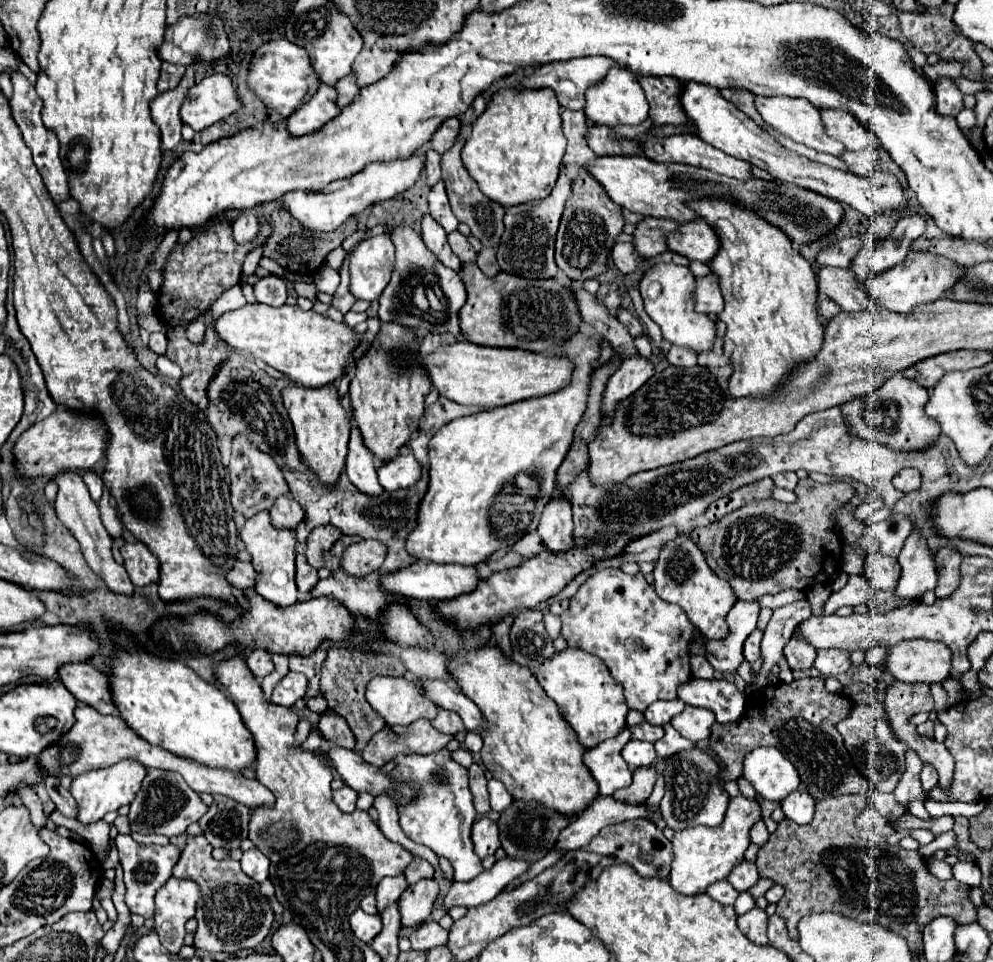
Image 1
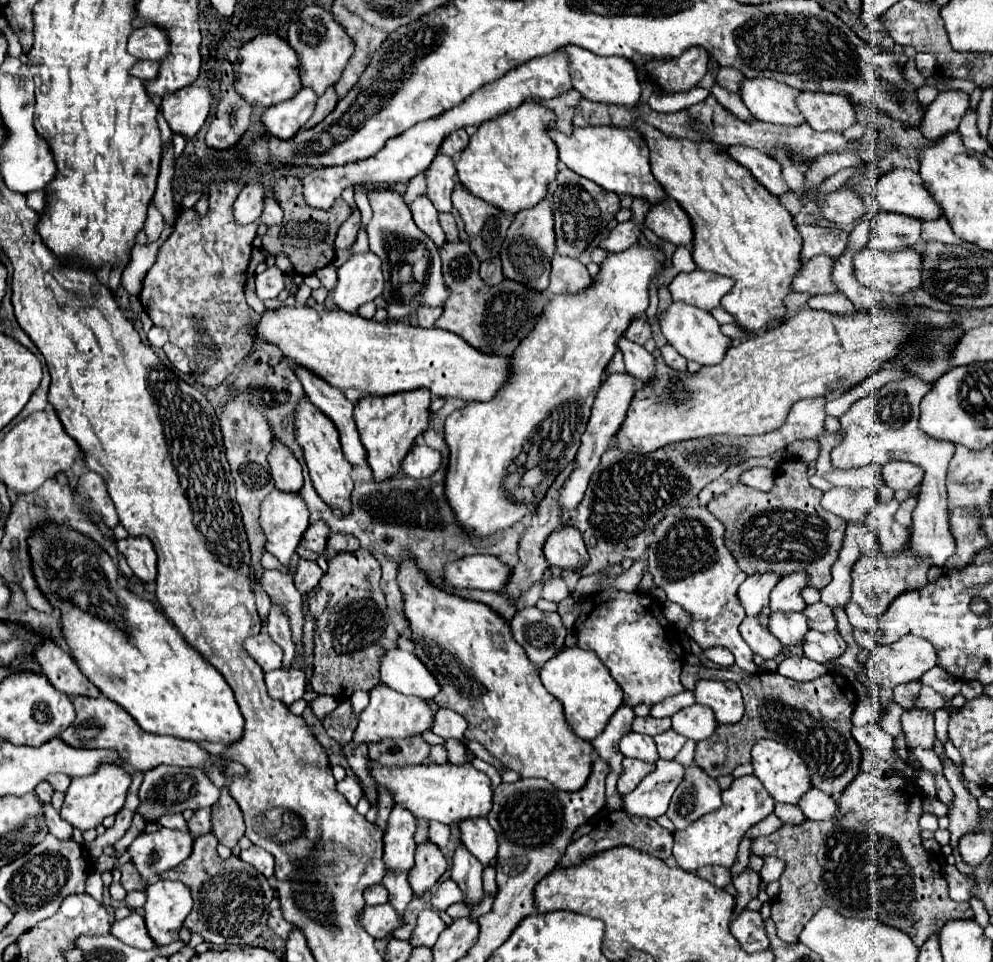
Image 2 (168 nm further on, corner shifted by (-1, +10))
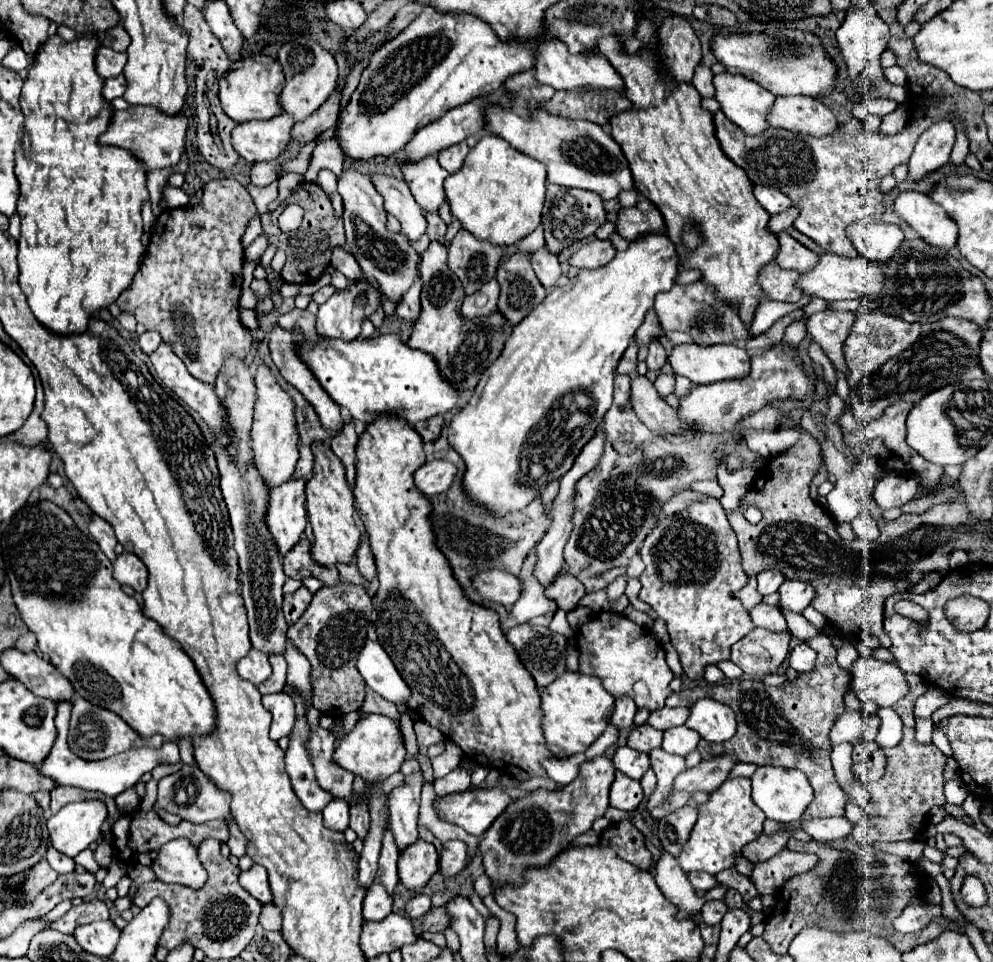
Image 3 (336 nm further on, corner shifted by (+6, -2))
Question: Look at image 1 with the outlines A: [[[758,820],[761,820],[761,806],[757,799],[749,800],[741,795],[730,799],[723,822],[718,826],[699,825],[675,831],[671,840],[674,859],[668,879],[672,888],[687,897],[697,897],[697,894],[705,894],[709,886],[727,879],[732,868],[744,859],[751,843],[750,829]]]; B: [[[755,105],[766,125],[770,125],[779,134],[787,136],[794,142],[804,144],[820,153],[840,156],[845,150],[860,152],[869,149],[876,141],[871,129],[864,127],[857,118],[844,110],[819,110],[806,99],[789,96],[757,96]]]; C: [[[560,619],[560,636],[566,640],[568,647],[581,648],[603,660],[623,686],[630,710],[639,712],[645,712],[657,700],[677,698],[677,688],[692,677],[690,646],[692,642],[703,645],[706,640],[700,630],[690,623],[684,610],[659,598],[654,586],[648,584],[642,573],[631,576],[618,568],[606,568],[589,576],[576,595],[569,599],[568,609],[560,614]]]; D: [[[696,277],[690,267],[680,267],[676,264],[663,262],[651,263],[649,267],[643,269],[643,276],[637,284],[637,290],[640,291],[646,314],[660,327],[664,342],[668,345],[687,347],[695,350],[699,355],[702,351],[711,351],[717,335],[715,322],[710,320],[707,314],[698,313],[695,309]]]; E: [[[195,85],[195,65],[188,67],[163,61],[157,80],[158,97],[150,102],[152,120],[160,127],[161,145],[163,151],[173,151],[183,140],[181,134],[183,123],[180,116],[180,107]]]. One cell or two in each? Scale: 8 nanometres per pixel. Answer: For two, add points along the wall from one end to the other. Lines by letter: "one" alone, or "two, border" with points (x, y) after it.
A: one
B: two, border (821, 110), (820, 114), (825, 130), (837, 139), (845, 149)
C: one
D: one
E: two, border (187, 67), (184, 75), (172, 89), (159, 93)

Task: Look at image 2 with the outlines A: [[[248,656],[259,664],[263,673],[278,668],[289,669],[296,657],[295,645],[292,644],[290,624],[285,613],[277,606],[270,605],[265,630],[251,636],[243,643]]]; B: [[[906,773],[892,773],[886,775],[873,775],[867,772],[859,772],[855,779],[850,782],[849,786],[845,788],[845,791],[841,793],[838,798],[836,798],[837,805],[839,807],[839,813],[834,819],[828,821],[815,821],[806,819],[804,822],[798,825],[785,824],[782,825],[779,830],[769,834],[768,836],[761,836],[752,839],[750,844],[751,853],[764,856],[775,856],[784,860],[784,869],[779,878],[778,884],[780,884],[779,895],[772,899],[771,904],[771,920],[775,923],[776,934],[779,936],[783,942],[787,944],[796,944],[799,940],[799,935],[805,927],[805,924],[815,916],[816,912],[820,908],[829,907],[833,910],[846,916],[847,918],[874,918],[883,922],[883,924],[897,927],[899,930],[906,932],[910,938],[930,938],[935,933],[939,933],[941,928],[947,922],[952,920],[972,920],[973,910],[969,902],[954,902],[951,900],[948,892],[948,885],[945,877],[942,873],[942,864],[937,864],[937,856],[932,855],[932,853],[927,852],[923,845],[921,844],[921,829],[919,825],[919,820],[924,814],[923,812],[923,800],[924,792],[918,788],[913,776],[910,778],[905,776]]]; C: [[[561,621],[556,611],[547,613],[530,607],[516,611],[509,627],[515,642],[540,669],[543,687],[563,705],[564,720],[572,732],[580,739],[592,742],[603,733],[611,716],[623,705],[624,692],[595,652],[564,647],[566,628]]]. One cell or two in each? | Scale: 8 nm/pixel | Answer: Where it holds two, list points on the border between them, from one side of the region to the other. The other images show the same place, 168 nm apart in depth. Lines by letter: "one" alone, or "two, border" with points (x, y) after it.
A: two, border (265, 629), (266, 633), (282, 650), (282, 666)
B: one
C: two, border (564, 647), (551, 657), (539, 668)

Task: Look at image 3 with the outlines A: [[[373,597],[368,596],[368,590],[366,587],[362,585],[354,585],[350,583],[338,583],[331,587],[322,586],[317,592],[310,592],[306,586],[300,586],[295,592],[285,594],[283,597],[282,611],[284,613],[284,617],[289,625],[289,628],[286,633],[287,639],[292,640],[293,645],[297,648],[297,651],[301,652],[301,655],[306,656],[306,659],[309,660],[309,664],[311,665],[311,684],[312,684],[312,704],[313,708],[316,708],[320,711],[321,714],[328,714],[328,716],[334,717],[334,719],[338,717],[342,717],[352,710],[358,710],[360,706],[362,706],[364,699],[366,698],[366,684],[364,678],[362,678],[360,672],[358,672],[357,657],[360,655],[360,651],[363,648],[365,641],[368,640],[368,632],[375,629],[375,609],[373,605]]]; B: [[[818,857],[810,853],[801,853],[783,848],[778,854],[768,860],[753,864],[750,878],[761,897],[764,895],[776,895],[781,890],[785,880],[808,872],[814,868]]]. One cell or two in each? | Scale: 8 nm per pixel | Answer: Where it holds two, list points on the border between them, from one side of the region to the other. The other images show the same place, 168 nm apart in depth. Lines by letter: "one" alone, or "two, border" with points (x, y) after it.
A: two, border (313, 594), (303, 614), (289, 625)
B: one

